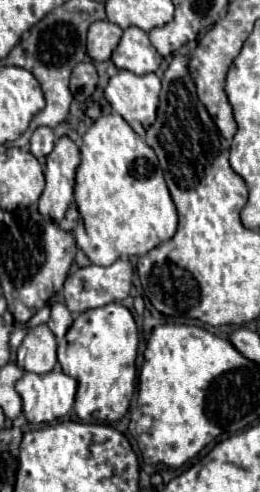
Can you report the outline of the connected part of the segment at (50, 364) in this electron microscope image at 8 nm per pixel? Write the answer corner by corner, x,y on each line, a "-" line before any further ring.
40,324
24,338
22,368
34,374
46,374
56,366
56,338
48,324

